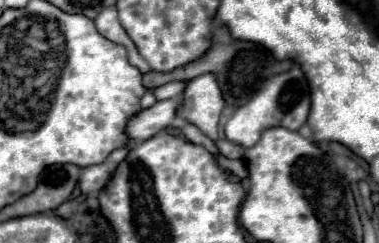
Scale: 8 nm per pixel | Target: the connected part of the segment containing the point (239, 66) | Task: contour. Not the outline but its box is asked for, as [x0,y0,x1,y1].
[143,27,293,101]

